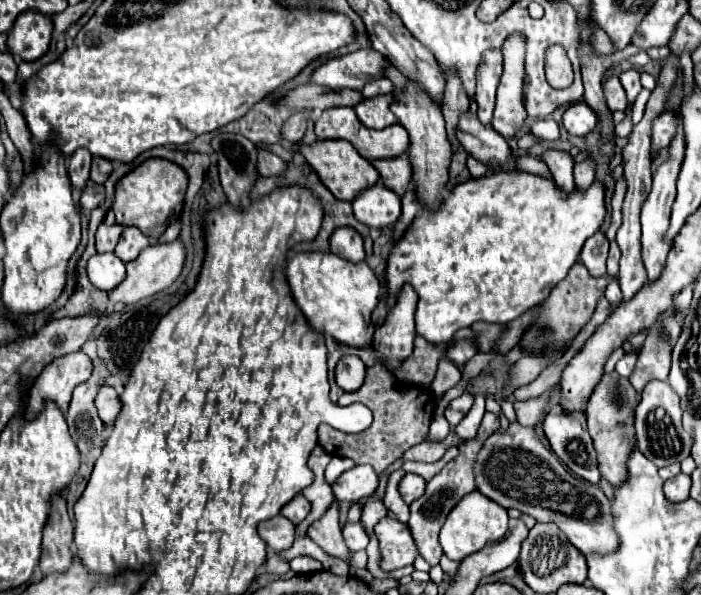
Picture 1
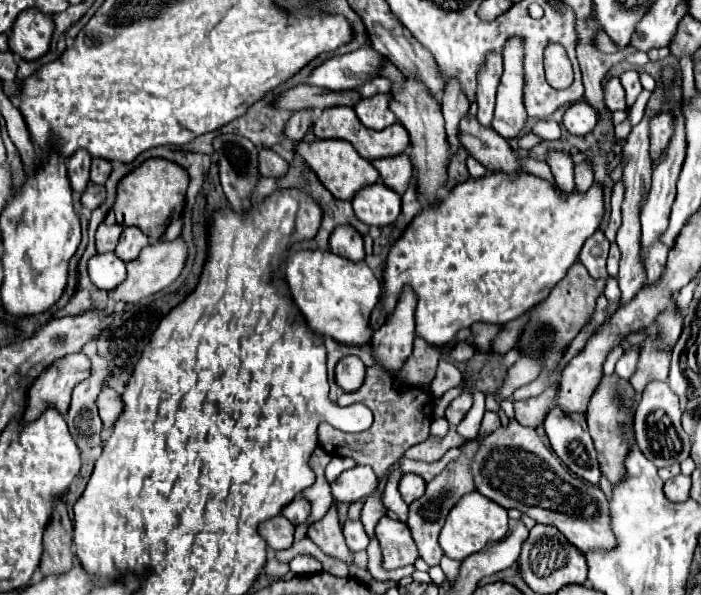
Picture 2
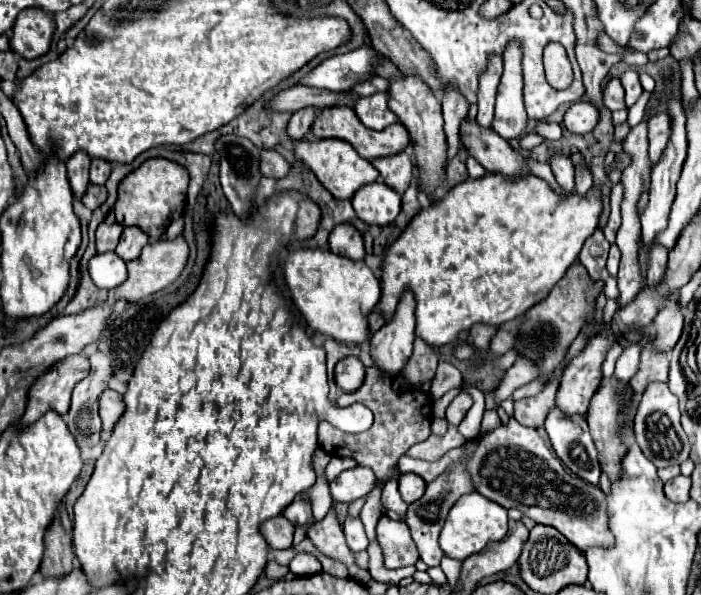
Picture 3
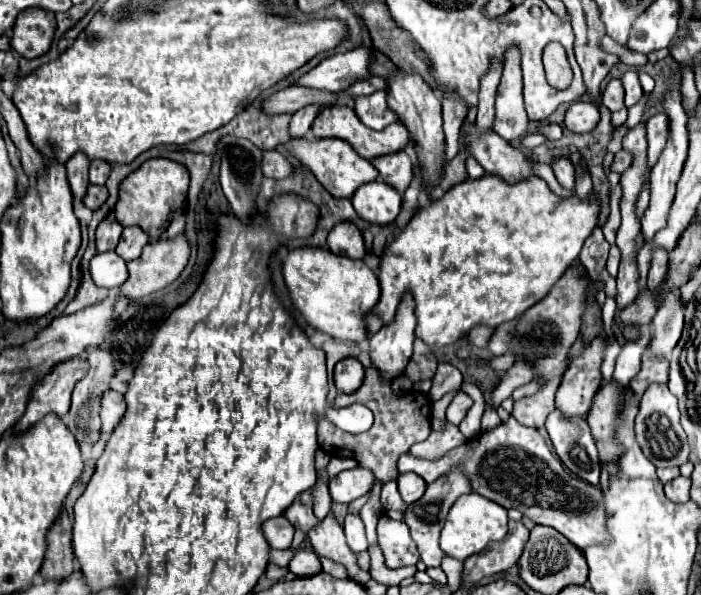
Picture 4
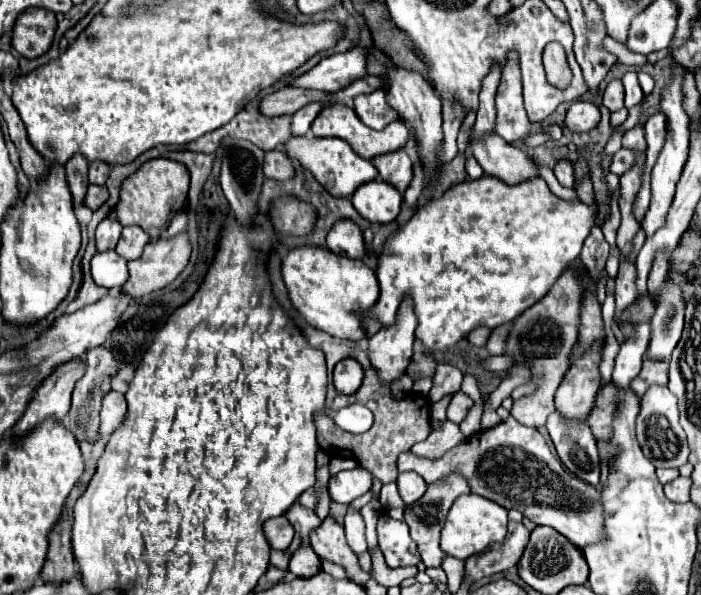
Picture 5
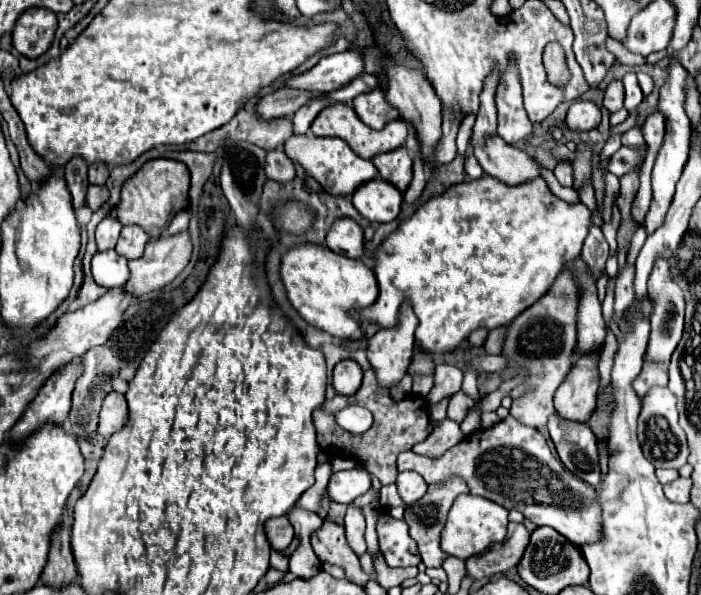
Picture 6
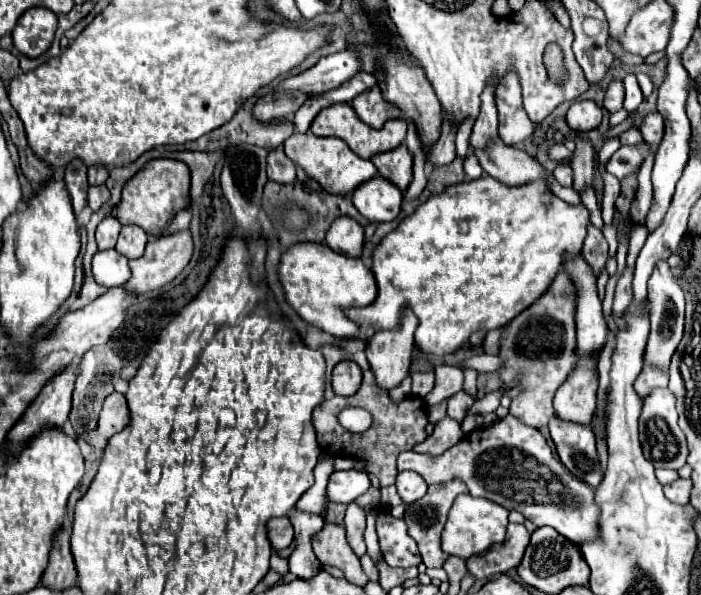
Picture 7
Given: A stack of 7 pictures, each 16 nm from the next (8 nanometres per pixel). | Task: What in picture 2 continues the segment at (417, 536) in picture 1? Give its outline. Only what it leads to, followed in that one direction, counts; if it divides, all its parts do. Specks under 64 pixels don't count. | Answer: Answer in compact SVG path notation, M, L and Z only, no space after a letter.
M486 412L486 414L484 414L484 420L482 420L482 426L480 426L480 432L478 432L478 438L464 442L464 444L460 446L460 450L462 450L460 458L454 460L454 462L450 462L450 464L436 476L436 480L430 480L430 482L426 484L424 496L410 504L408 528L410 528L410 532L412 532L412 538L414 538L416 546L418 546L420 556L422 556L430 566L440 564L440 558L442 558L442 554L444 554L442 548L440 548L440 544L438 544L438 534L440 534L440 528L444 526L444 520L446 520L450 508L452 508L464 494L468 494L468 492L474 490L474 478L472 478L472 472L470 472L470 462L472 462L474 454L478 452L482 440L484 440L488 434L492 434L496 428L500 428L498 416L496 416L494 412Z

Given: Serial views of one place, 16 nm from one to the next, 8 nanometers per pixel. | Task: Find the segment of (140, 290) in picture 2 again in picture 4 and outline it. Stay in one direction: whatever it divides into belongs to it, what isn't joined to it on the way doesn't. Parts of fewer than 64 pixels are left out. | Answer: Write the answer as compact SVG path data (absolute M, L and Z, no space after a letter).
M178 234L172 240L158 240L158 242L144 246L142 256L128 262L128 280L116 290L116 296L128 298L128 300L140 300L152 292L166 288L180 276L180 272L188 264L188 258L190 258L190 246L184 234Z

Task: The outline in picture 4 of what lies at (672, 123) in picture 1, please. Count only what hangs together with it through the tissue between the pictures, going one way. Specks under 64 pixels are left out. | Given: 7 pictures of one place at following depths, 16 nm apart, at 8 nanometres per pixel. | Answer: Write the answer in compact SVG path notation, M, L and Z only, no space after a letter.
M664 112L650 116L650 120L646 122L648 128L648 173L660 158L660 152L664 150L664 144L668 140L670 134L670 120Z

